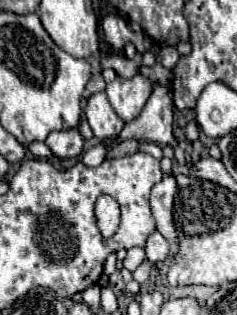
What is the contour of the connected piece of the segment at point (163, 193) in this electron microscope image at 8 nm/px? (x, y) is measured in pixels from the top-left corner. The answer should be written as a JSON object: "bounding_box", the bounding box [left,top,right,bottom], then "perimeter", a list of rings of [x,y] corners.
{"bounding_box":[149,173,177,245],"perimeter":[[[165,173],[163,179],[153,185],[153,189],[151,189],[151,199],[149,199],[151,213],[153,213],[153,219],[155,219],[155,223],[157,223],[157,231],[159,231],[171,245],[177,245],[177,235],[175,235],[175,229],[173,229],[173,215],[171,215],[175,191],[177,191],[175,177],[169,175],[169,173]]]}

